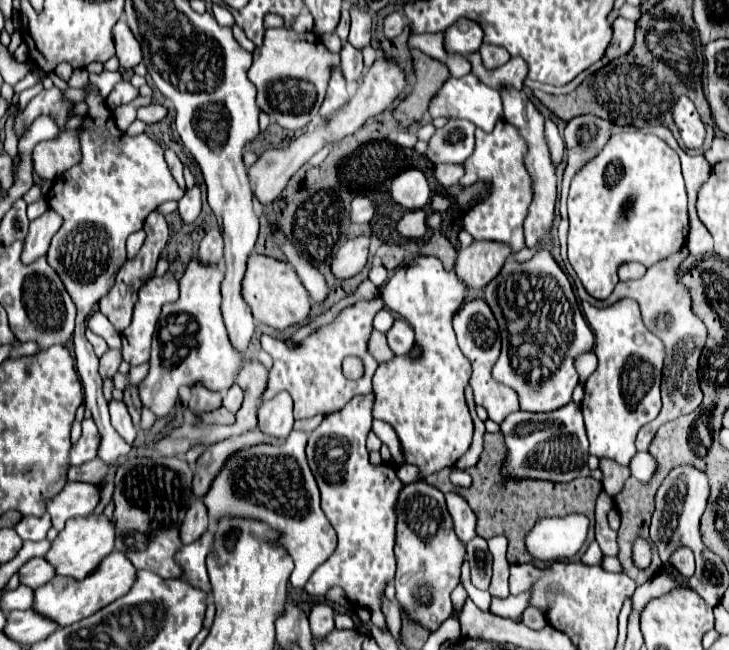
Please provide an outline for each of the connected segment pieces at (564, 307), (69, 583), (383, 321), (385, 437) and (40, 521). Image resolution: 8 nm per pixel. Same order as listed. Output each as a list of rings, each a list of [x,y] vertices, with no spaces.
[[[548,250],[536,252],[528,262],[514,262],[514,258],[508,258],[500,274],[486,286],[484,298],[488,306],[492,308],[500,334],[502,334],[502,354],[498,362],[492,368],[492,376],[514,388],[520,396],[520,408],[528,412],[552,412],[572,400],[572,390],[578,384],[578,372],[574,366],[574,360],[580,354],[592,352],[594,348],[594,334],[584,320],[576,298],[572,294],[572,286],[566,278],[566,274],[560,270],[560,266],[554,262]]]
[[[112,552],[112,556],[106,556],[104,564],[100,564],[100,568],[96,568],[96,572],[88,574],[84,580],[74,580],[70,576],[56,576],[52,584],[36,588],[32,608],[42,616],[48,616],[50,620],[58,622],[60,626],[70,626],[82,618],[96,614],[98,610],[118,600],[120,596],[128,594],[134,582],[136,582],[136,568],[128,560],[128,556],[122,552]]]
[[[380,310],[376,316],[374,316],[374,328],[380,330],[380,332],[386,332],[388,328],[391,328],[394,323],[394,318],[387,310]]]
[[[374,420],[374,426],[372,426],[372,430],[374,430],[374,434],[390,448],[390,452],[392,452],[392,460],[396,460],[396,462],[402,462],[402,448],[400,448],[400,440],[398,440],[398,436],[396,436],[396,432],[392,430],[392,426],[390,424],[386,424],[386,422],[382,422],[382,420]]]
[[[48,514],[44,516],[24,516],[18,524],[16,524],[16,532],[20,534],[22,540],[44,540],[48,530],[52,528],[52,520]]]

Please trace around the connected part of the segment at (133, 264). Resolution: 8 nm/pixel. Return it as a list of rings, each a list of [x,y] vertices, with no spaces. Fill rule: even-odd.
[[[156,212],[148,214],[148,218],[146,218],[146,222],[144,222],[144,230],[146,230],[148,236],[146,236],[140,252],[138,252],[134,258],[130,258],[130,260],[124,262],[124,266],[120,268],[120,272],[118,272],[118,276],[116,276],[114,286],[112,286],[110,292],[100,300],[100,312],[112,322],[112,326],[116,328],[116,332],[122,332],[124,328],[128,328],[128,324],[130,324],[130,320],[132,320],[132,308],[134,308],[134,304],[136,304],[136,300],[138,300],[138,290],[152,278],[154,268],[156,268],[156,262],[158,262],[158,258],[160,258],[160,254],[162,254],[162,250],[164,250],[164,246],[166,246],[166,242],[168,242],[168,236],[170,236],[170,234],[168,234],[170,230],[168,230],[168,224],[166,224],[164,216],[162,216],[162,214],[156,214]]]

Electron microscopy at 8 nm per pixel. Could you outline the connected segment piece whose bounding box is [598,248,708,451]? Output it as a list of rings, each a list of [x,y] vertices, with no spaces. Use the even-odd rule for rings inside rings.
[[[680,248],[676,254],[660,260],[658,264],[650,266],[646,276],[634,282],[620,282],[614,290],[614,294],[606,300],[600,302],[598,306],[610,306],[612,302],[628,296],[634,298],[640,304],[642,310],[642,320],[650,332],[660,336],[666,346],[666,360],[664,360],[664,380],[662,380],[662,412],[656,418],[654,426],[644,426],[636,437],[636,447],[638,451],[648,451],[649,445],[654,438],[654,432],[670,422],[676,420],[682,414],[690,414],[702,404],[702,390],[700,390],[700,354],[702,348],[708,340],[708,330],[704,322],[694,314],[692,310],[692,298],[688,288],[680,282],[678,278],[678,268],[680,264],[690,256],[688,248]]]

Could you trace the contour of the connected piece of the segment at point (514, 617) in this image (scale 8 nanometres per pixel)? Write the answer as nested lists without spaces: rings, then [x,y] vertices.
[[[522,592],[518,596],[508,596],[506,600],[500,598],[492,598],[490,604],[490,612],[502,618],[510,618],[512,622],[520,624],[522,622],[522,614],[524,610],[530,606],[530,592]]]

